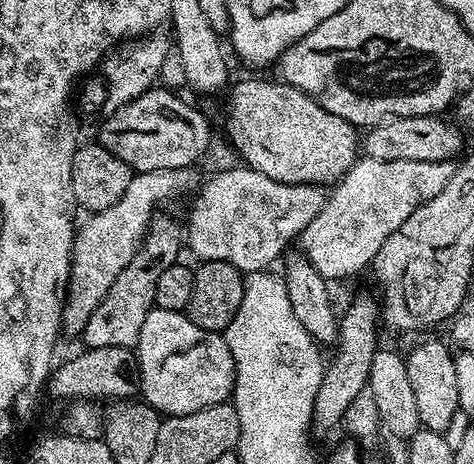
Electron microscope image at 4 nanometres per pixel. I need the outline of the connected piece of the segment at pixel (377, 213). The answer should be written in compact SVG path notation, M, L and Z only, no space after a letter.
M367 158L357 159L352 168L344 176L335 181L333 192L327 193L322 210L306 226L306 230L298 237L298 245L302 251L303 259L308 260L318 274L322 274L329 282L344 280L347 276L356 276L360 271L367 269L372 263L372 259L378 254L382 242L418 210L434 194L442 191L442 186L450 182L454 168L449 161L442 162L406 162L405 160L395 160L394 162L378 162Z

